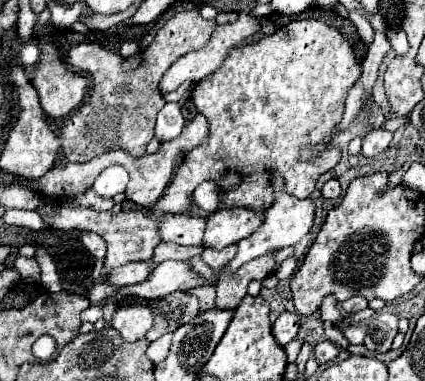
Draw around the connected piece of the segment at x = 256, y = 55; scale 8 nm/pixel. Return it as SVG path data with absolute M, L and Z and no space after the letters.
M295 20L271 36L265 36L253 44L237 46L235 50L231 50L223 66L211 76L203 78L193 90L193 104L197 112L207 118L211 134L199 148L189 154L189 158L183 160L165 194L149 210L177 214L189 208L189 200L193 200L193 190L203 180L215 180L215 184L221 188L219 198L221 202L225 202L225 208L245 206L253 210L265 210L273 202L271 172L279 172L283 176L287 192L295 194L297 198L311 196L319 176L331 170L339 162L341 154L339 148L327 148L319 152L319 156L311 162L299 162L297 154L301 148L317 144L333 132L335 124L339 124L343 116L345 98L359 74L361 66L355 60L349 42L341 36L339 30L319 20Z

